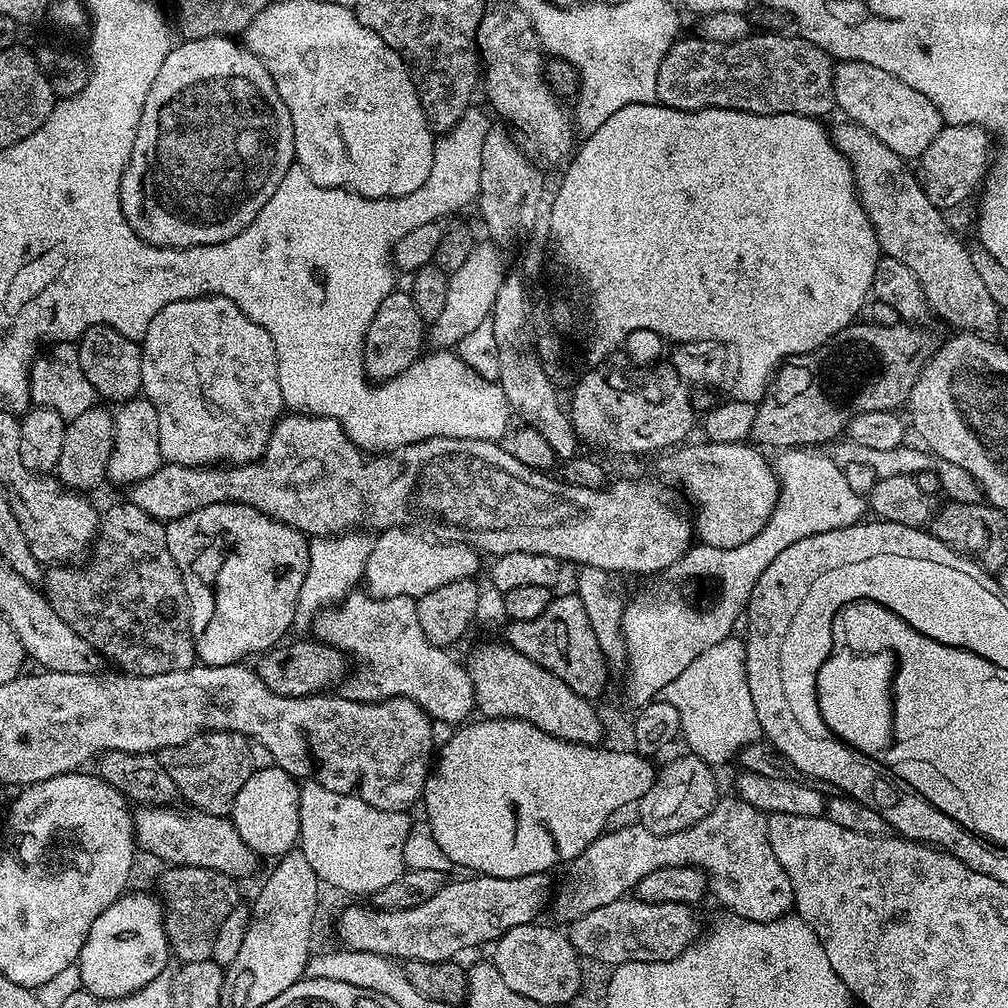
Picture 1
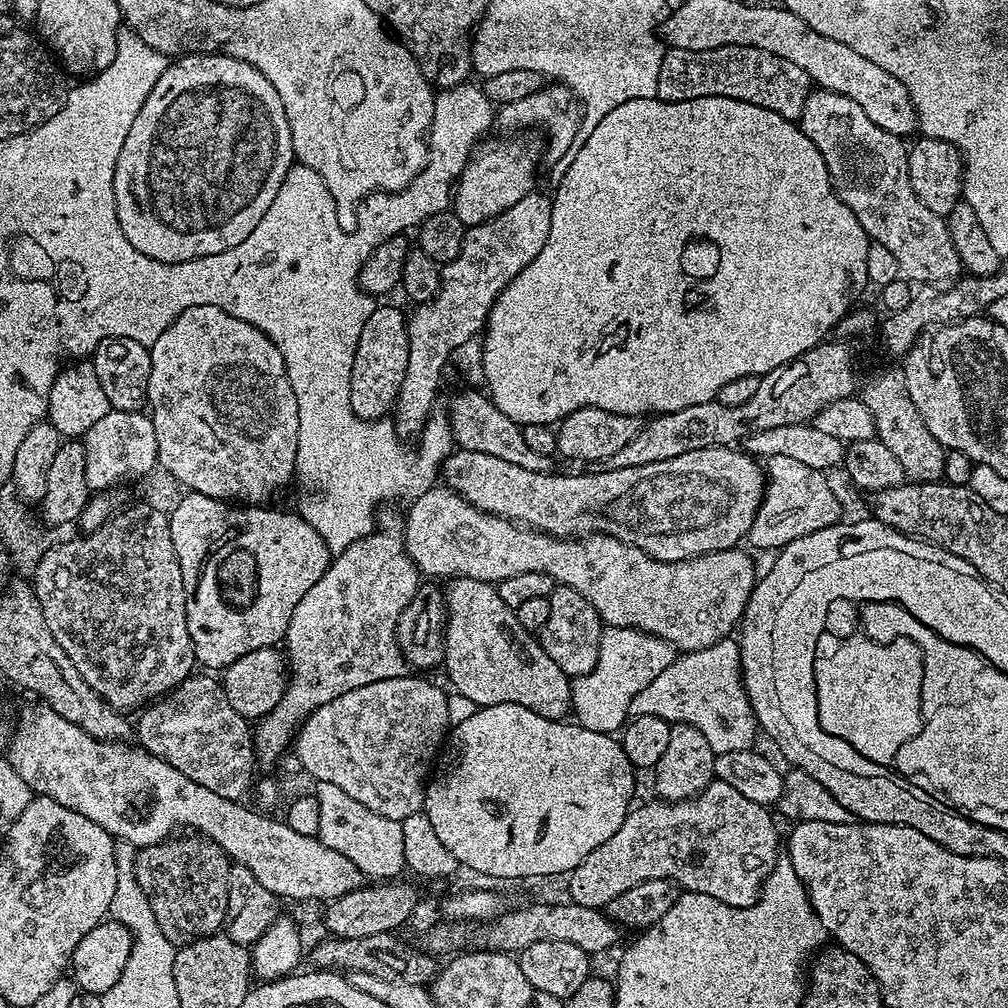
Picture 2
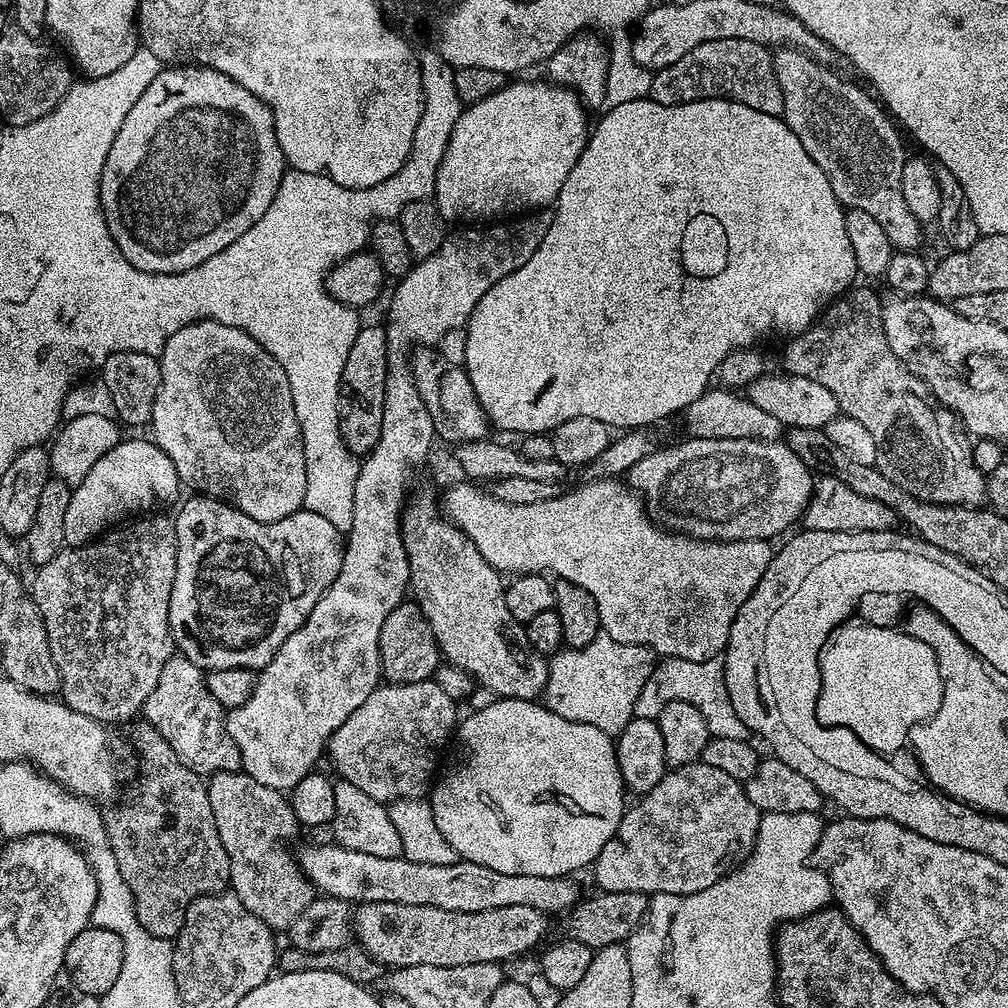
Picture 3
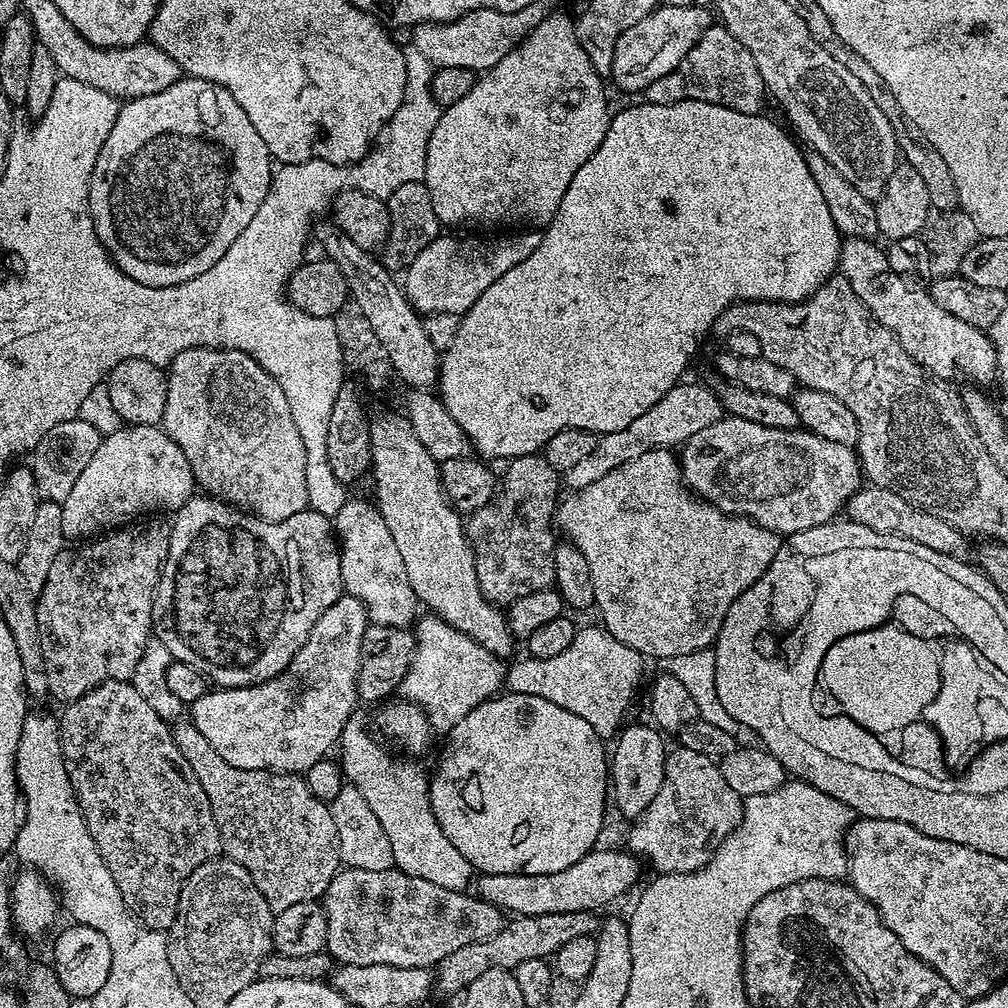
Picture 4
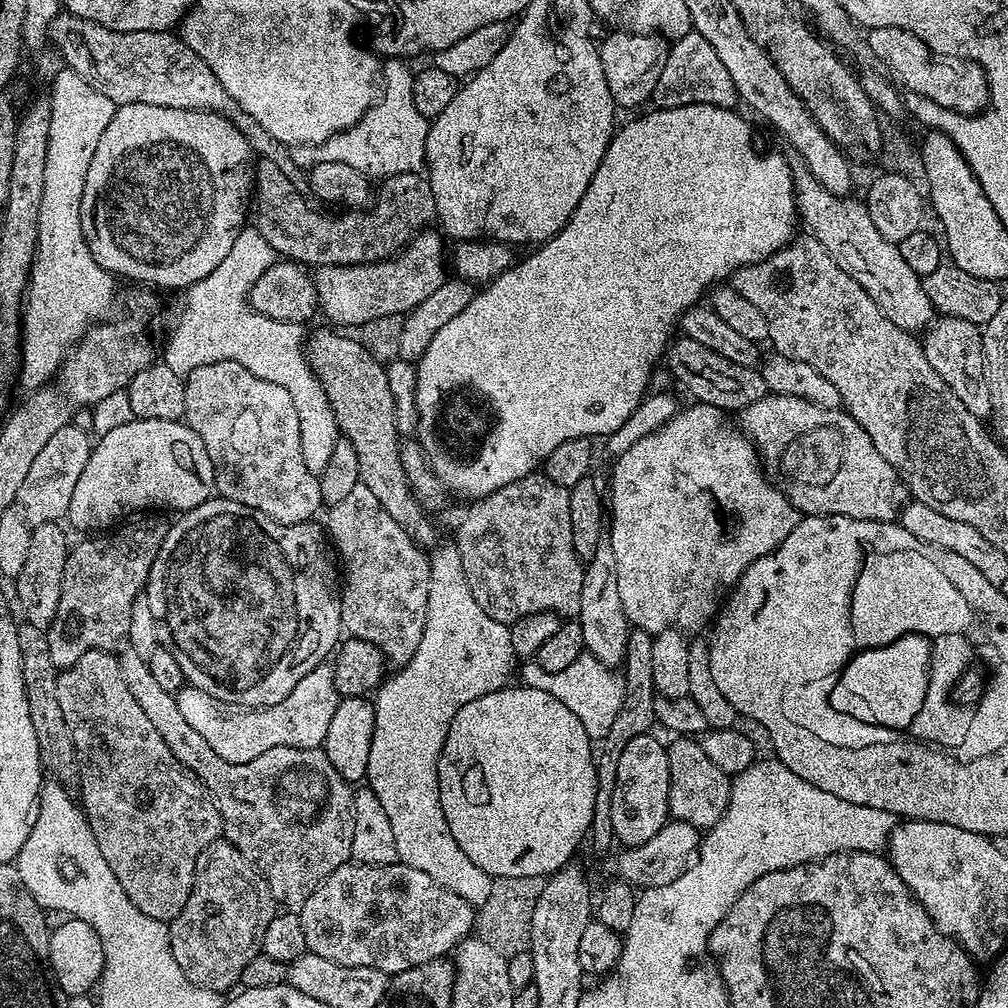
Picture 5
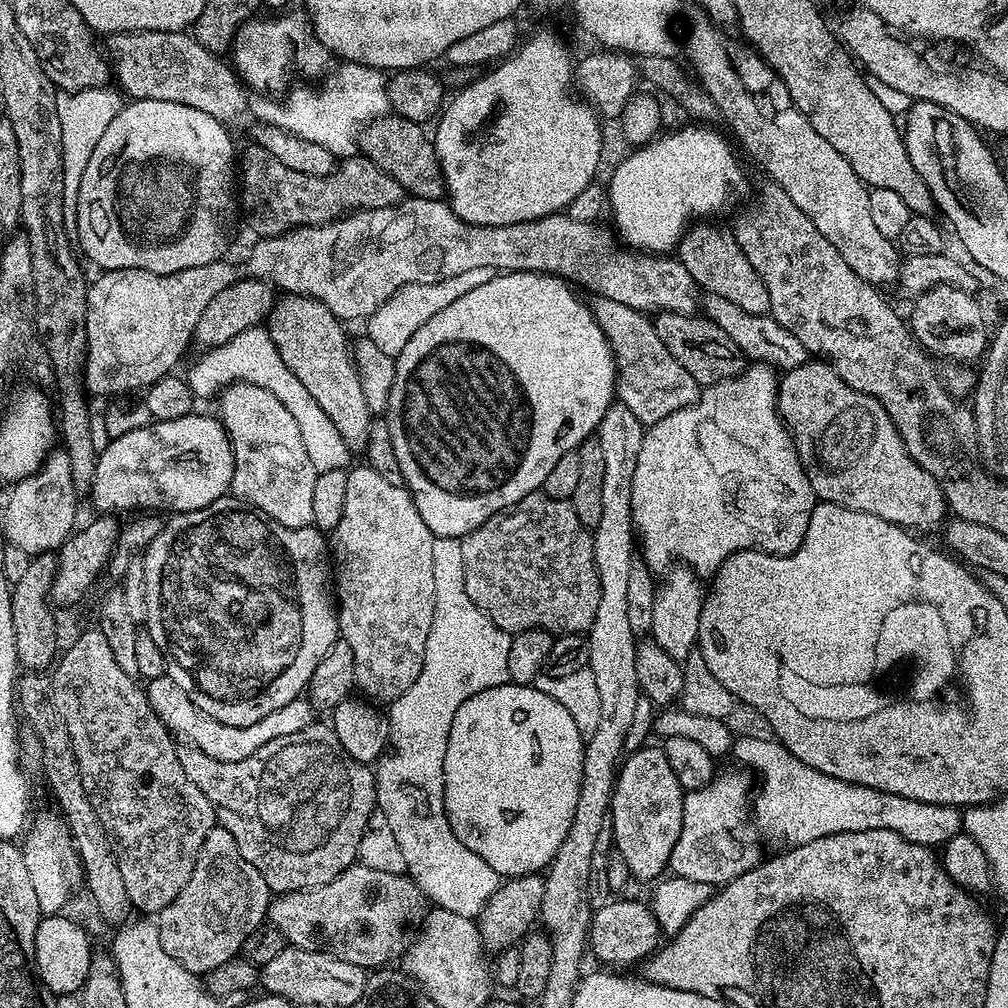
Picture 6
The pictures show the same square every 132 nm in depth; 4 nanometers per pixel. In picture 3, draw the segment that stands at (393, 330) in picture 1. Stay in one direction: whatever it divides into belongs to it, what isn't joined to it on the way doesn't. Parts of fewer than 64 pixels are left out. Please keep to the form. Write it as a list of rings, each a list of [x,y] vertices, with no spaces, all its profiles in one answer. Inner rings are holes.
[[[365,323],[346,354],[346,366],[342,366],[340,379],[340,437],[342,442],[358,458],[374,450],[382,434],[382,410],[386,394],[386,350],[388,333],[383,327]]]

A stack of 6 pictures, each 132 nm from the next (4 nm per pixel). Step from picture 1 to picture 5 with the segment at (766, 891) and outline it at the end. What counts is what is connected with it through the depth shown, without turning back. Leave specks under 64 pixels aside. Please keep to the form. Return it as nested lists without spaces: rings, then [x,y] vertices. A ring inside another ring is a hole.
[[[676,738],[673,744],[667,745],[668,761],[670,762],[670,798],[668,799],[668,811],[672,820],[681,820],[698,830],[712,828],[722,818],[726,806],[730,802],[730,790],[732,781],[725,772],[714,762],[710,762],[706,750],[702,750],[699,739],[696,738]]]

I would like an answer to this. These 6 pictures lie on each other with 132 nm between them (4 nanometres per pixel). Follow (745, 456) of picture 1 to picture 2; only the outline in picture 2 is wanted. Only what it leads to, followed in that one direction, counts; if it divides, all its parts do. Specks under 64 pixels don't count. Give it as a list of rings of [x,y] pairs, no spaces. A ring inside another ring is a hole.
[[[767,457],[764,497],[754,514],[754,520],[750,522],[750,528],[746,535],[747,543],[752,543],[756,548],[779,550],[798,538],[806,538],[806,534],[814,534],[814,530],[826,530],[826,526],[841,523],[840,500],[836,497],[831,482],[824,476],[827,475],[821,469],[805,466],[803,462],[798,462],[795,458]]]

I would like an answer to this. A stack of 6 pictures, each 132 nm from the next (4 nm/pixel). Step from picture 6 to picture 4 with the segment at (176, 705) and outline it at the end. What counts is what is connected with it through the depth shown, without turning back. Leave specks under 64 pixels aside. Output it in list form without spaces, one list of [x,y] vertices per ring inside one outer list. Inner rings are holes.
[[[344,594],[341,595],[338,602],[334,602],[334,606],[330,606],[330,610],[326,610],[326,614],[322,614],[322,618],[318,618],[318,622],[314,622],[314,630],[310,630],[310,638],[298,650],[298,654],[294,654],[294,658],[286,666],[286,670],[279,672],[274,678],[270,678],[261,684],[254,686],[246,686],[245,688],[222,688],[217,687],[210,690],[206,694],[202,694],[202,698],[198,698],[198,702],[194,702],[190,706],[190,723],[200,731],[202,738],[206,738],[206,742],[210,742],[210,746],[214,746],[214,750],[218,750],[218,754],[226,762],[230,762],[230,766],[238,766],[238,770],[266,770],[267,772],[291,772],[293,774],[304,774],[308,768],[314,766],[320,760],[325,759],[337,747],[342,730],[346,726],[346,722],[357,711],[358,697],[356,694],[356,679],[358,678],[358,662],[360,661],[360,647],[362,646],[362,634],[368,628],[370,621],[367,612],[364,611],[364,604],[358,602],[358,598]]]

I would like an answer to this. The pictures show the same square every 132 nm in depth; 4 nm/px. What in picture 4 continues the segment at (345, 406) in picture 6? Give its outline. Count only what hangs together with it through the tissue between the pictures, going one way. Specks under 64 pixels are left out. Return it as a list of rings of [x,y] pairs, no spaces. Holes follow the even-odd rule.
[[[384,412],[381,416],[373,415],[370,420],[370,450],[372,451],[372,466],[370,481],[376,487],[374,505],[382,514],[386,527],[394,543],[398,545],[398,554],[402,554],[402,562],[406,565],[406,578],[410,578],[410,586],[414,590],[417,601],[428,607],[433,616],[440,617],[443,623],[464,636],[474,638],[495,656],[508,658],[514,645],[512,631],[508,628],[505,613],[495,604],[491,604],[479,589],[478,575],[475,569],[475,556],[471,544],[467,540],[465,521],[461,513],[448,500],[440,479],[440,464],[422,446],[418,434],[414,434],[412,424],[407,415],[398,416],[394,412]]]

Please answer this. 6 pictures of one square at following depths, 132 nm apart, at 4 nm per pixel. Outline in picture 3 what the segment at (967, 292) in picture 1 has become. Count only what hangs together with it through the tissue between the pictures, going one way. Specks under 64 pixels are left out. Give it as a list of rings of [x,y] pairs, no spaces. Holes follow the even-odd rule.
[[[784,46],[773,55],[772,61],[778,86],[782,86],[782,118],[788,123],[790,130],[798,134],[798,142],[806,146],[806,154],[810,154],[810,158],[814,158],[814,162],[822,166],[822,174],[826,174],[841,204],[845,209],[853,208],[862,210],[862,214],[871,214],[878,221],[878,226],[882,226],[886,238],[890,238],[893,249],[901,252],[919,249],[925,229],[918,222],[918,218],[910,214],[906,198],[902,198],[902,166],[906,151],[904,152],[904,144],[900,141],[901,133],[890,119],[889,113],[871,95],[868,97],[858,85],[843,80],[838,73],[828,69],[827,63],[813,60],[807,52]]]

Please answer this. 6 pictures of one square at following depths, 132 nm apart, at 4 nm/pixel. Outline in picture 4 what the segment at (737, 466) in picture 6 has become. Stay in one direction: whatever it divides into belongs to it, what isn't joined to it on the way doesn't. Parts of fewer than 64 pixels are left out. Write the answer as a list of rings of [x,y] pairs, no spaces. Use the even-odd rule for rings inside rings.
[[[666,448],[650,450],[650,454],[642,454],[623,466],[618,466],[618,470],[610,470],[610,474],[598,478],[598,482],[585,488],[577,488],[569,496],[572,496],[569,500],[561,499],[559,501],[554,524],[560,532],[562,530],[568,535],[565,537],[573,546],[582,550],[582,558],[586,558],[586,562],[590,566],[590,578],[594,578],[594,594],[596,595],[594,608],[595,611],[600,611],[600,616],[604,619],[601,620],[602,626],[610,635],[618,638],[618,642],[630,646],[630,650],[639,652],[645,658],[657,656],[660,662],[667,662],[669,658],[678,654],[694,654],[703,648],[712,648],[715,645],[717,634],[722,630],[722,622],[726,618],[730,606],[734,606],[737,598],[747,588],[754,586],[754,582],[758,582],[758,578],[762,578],[762,574],[766,574],[774,554],[778,554],[782,543],[781,537],[777,533],[771,532],[769,528],[758,526],[753,520],[747,518],[726,516],[722,510],[718,510],[712,504],[707,504],[706,501],[693,494],[684,482],[684,475],[680,473],[677,453]]]

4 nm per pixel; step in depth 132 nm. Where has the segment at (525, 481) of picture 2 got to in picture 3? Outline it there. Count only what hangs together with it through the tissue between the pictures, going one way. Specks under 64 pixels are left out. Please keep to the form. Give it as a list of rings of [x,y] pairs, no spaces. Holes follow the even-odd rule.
[[[684,438],[681,444],[676,444],[673,448],[657,447],[655,452],[646,454],[642,462],[635,464],[626,474],[627,483],[631,491],[638,494],[649,517],[659,527],[665,530],[679,532],[682,536],[693,536],[695,540],[766,540],[771,541],[772,536],[779,532],[787,533],[792,523],[799,521],[804,514],[804,507],[808,505],[808,500],[812,497],[814,487],[814,472],[794,454],[794,450],[788,448],[787,443],[780,440],[751,440],[750,438]]]

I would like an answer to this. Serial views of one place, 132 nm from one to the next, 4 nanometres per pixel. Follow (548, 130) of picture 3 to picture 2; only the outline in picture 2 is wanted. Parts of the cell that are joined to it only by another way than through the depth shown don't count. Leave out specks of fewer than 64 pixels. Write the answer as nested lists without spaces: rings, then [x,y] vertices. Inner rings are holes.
[[[485,139],[477,143],[456,182],[450,210],[465,226],[481,224],[502,214],[502,210],[510,210],[514,202],[526,198],[526,194],[537,187],[536,159],[542,156],[541,149],[539,152],[528,140],[504,139],[508,140]]]

